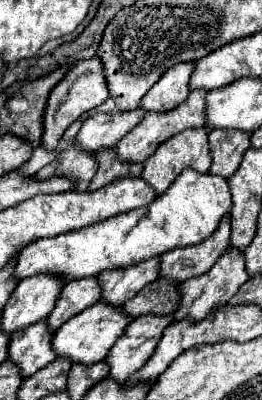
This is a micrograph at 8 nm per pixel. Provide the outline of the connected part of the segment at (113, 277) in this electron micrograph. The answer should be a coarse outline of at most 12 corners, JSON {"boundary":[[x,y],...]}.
{"boundary":[[159,260],[101,272],[101,302],[121,306],[157,278]]}

